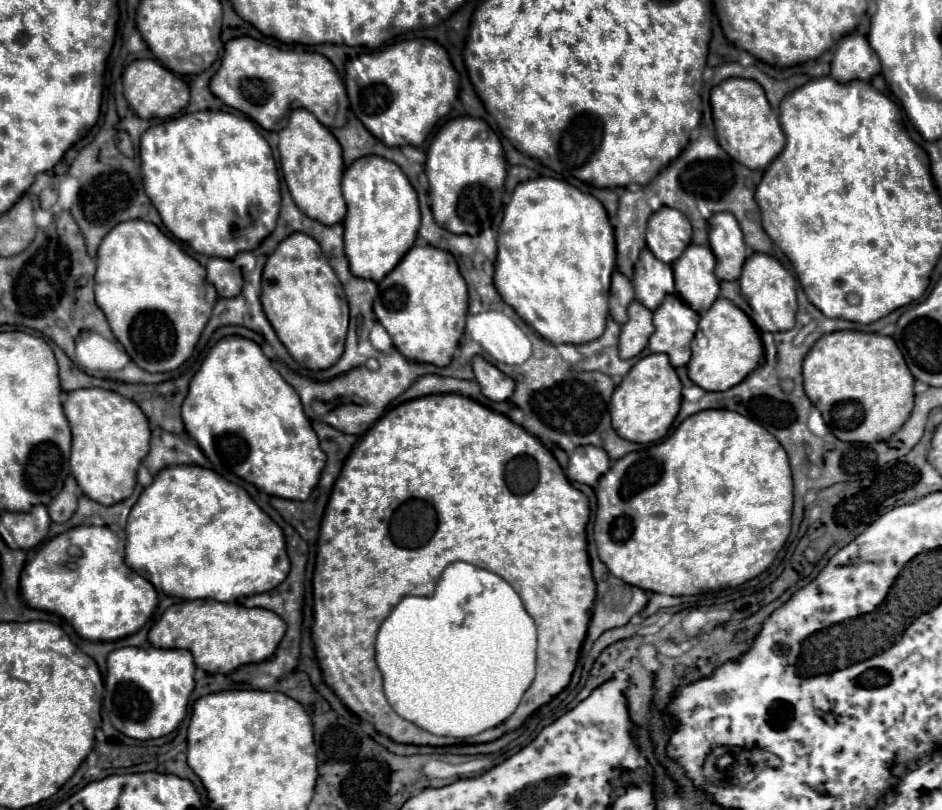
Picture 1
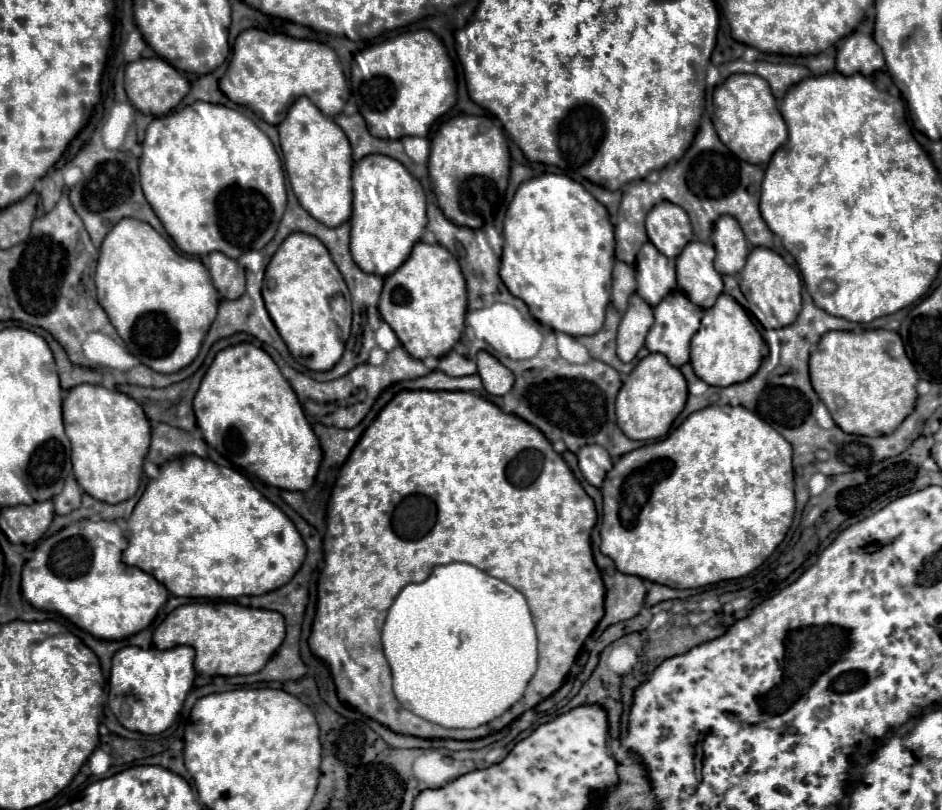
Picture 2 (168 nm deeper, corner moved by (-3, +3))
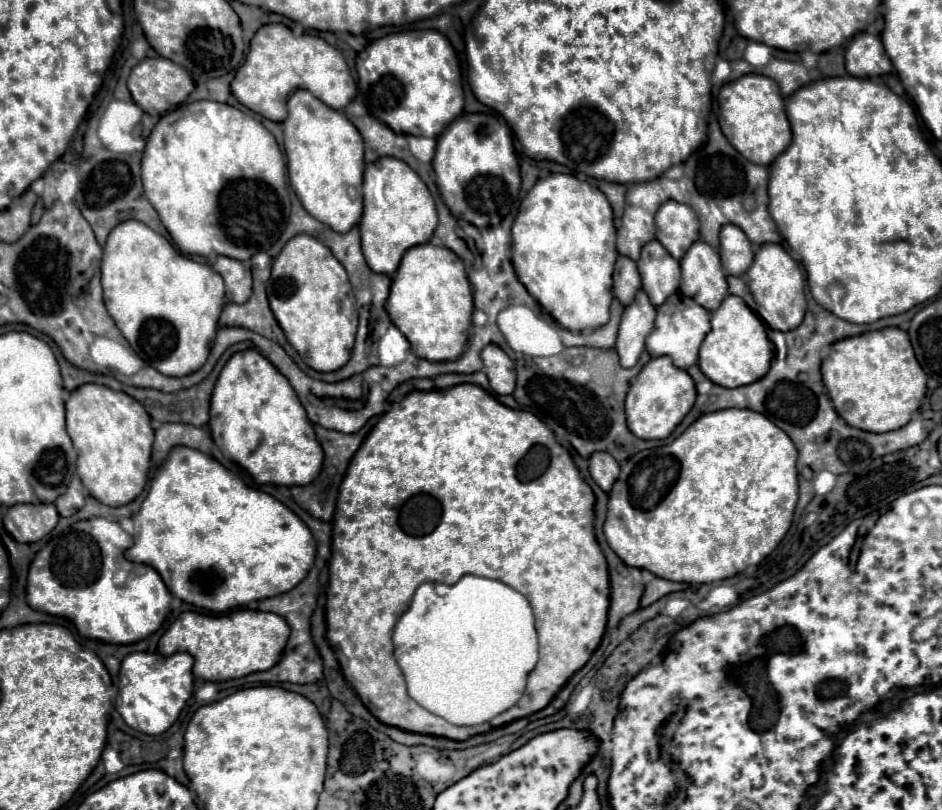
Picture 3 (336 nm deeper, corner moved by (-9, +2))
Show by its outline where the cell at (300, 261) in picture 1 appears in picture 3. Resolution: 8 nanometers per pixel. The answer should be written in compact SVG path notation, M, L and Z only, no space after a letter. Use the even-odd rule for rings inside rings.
M304 233L290 239L274 259L266 291L288 343L308 367L336 371L350 359L358 327L356 299L344 267L324 243Z

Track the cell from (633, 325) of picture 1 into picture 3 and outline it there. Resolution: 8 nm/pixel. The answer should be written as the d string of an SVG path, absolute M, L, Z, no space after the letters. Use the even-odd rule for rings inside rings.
M638 291L634 303L624 309L622 323L616 339L616 353L620 355L622 367L634 367L640 353L644 351L646 337L654 331L656 307L650 303L644 291Z

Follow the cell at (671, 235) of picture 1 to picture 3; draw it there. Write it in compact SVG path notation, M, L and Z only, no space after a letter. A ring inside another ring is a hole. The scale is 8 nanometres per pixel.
M666 201L656 213L656 239L674 259L682 259L688 247L698 241L696 213L678 201Z

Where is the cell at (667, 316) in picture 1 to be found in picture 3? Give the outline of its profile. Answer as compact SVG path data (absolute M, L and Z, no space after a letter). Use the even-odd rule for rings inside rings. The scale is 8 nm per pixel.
M674 293L666 303L658 307L658 317L656 317L656 327L646 339L646 351L652 357L668 355L672 357L674 365L680 369L688 369L698 361L698 347L704 341L706 333L710 331L710 313L704 307L698 307L694 299Z

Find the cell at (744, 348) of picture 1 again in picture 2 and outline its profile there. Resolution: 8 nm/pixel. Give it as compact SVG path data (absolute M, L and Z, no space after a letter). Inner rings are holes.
M720 294L716 304L704 312L702 326L690 342L690 364L698 378L710 386L732 386L748 380L762 362L764 340L746 310L728 294Z

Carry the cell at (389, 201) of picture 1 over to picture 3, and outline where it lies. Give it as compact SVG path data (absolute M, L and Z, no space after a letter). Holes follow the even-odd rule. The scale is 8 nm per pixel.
M380 157L374 163L366 165L362 195L364 195L364 213L360 219L362 253L366 255L366 263L374 273L392 275L398 269L402 255L410 247L430 241L438 223L434 199L424 181L416 175L416 171L396 157Z

